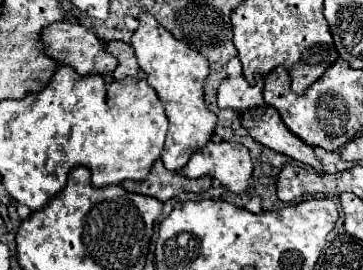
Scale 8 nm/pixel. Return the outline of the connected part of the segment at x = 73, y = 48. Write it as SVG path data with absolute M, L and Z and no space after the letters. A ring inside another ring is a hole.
M60 20L60 22L54 22L48 28L44 28L42 46L50 58L54 58L60 64L64 62L64 64L76 68L76 72L82 76L86 76L86 74L108 74L108 72L114 72L114 68L118 66L116 58L104 50L102 42L94 34L94 30L88 30L82 24L76 24L70 20Z

